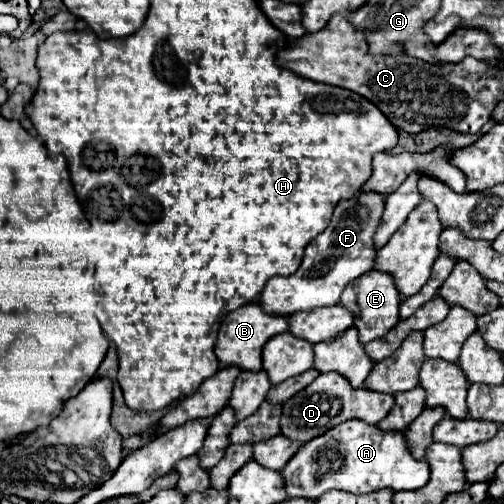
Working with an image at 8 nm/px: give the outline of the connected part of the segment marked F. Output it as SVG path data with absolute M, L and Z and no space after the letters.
M360 192L358 198L340 202L334 210L328 228L306 246L306 254L298 272L294 272L294 276L288 278L274 276L266 282L266 288L258 298L260 308L270 316L290 316L294 312L306 312L338 304L344 286L354 278L362 276L364 272L372 270L374 266L376 250L372 236L380 224L382 212L384 196L378 196L378 192Z

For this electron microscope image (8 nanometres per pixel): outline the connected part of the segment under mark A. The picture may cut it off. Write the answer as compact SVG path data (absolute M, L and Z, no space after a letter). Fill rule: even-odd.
M348 420L338 428L302 444L302 448L290 458L290 464L280 472L284 480L284 490L288 498L306 498L316 500L328 490L344 490L350 494L370 494L382 488L390 488L394 492L400 490L418 490L430 480L430 468L424 460L414 460L406 448L404 432L382 432L378 426L362 424L358 420Z

